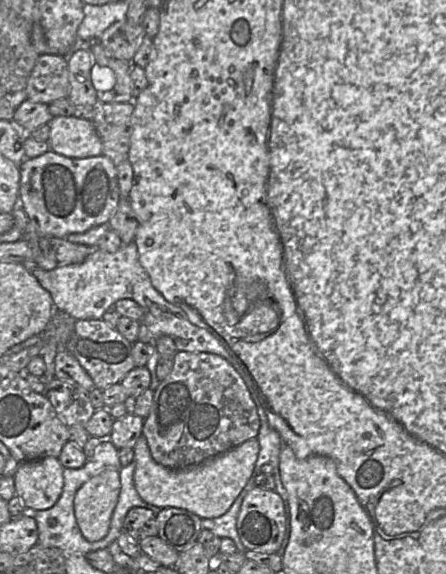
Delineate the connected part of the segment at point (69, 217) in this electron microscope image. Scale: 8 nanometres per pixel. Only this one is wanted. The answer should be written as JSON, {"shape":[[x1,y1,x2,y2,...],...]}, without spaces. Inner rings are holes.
{"shape":[[50,149,40,156,25,159,19,168,19,204,44,235,66,238,73,233,84,233,108,223,118,207,117,166,104,155,70,158]]}

